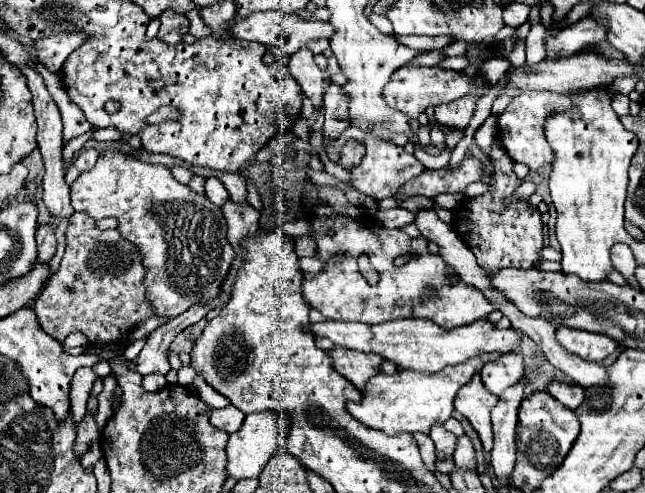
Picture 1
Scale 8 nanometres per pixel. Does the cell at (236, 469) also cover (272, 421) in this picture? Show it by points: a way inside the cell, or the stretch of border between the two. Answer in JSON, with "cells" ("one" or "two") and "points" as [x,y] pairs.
{"cells":"one","points":[[251,445]]}

